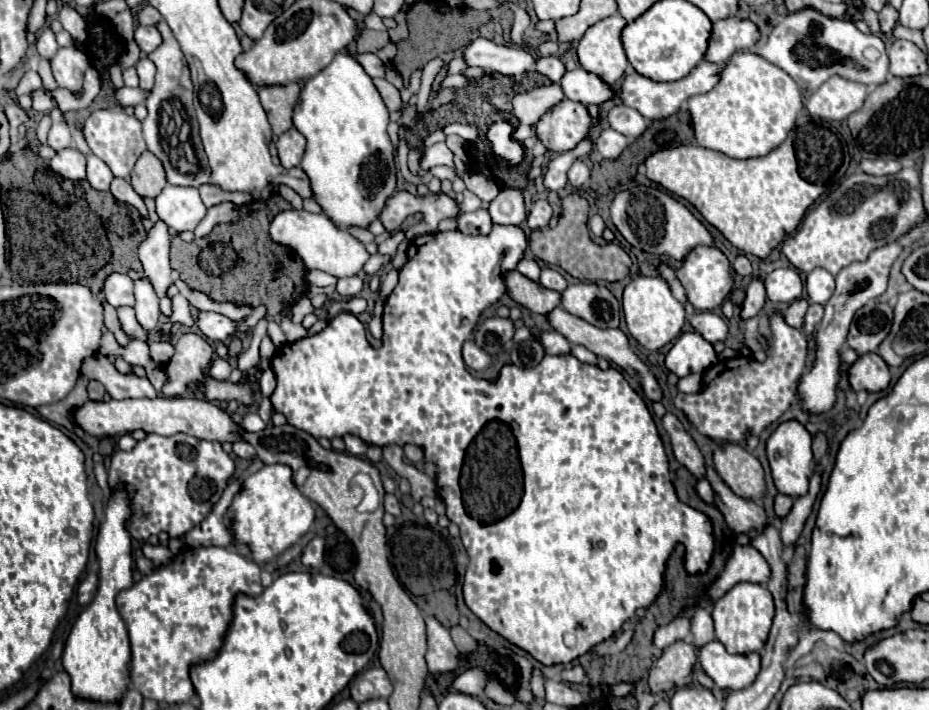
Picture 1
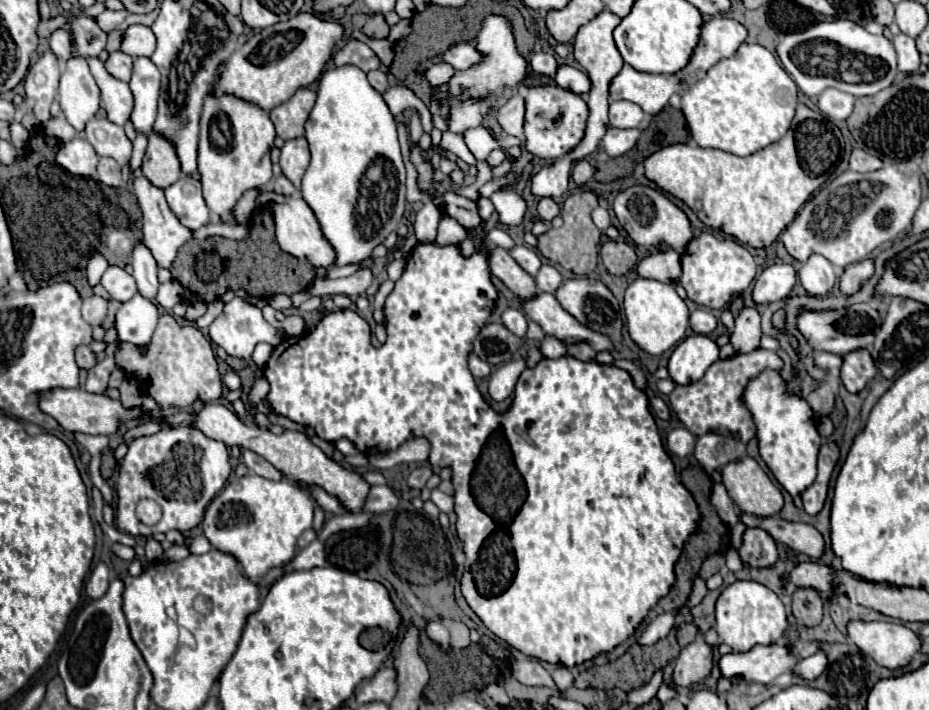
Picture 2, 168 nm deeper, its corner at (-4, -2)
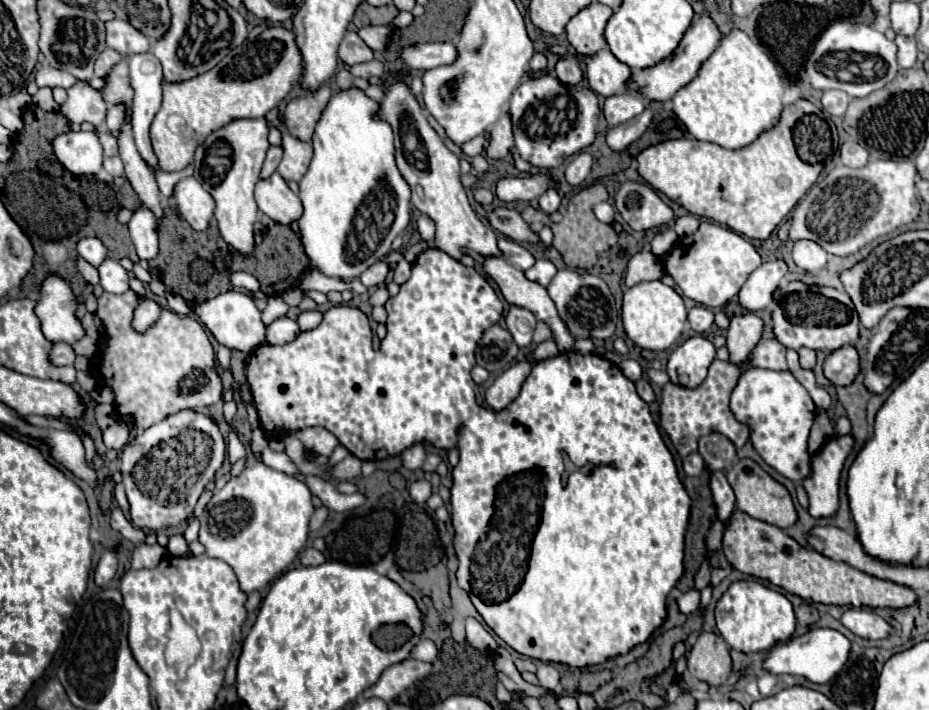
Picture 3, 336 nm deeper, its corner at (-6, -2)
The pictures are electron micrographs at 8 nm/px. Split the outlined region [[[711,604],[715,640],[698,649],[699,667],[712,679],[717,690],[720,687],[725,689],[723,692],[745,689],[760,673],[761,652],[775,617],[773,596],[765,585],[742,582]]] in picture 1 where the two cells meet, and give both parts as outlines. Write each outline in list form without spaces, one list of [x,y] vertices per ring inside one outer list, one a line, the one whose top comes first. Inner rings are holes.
[[[749,582],[737,583],[720,599],[712,601],[710,615],[713,618],[715,640],[731,654],[761,653],[767,642],[773,619],[775,604],[765,585]]]
[[[717,640],[698,649],[699,667],[712,679],[717,690],[745,689],[760,673],[762,654],[731,654]]]

